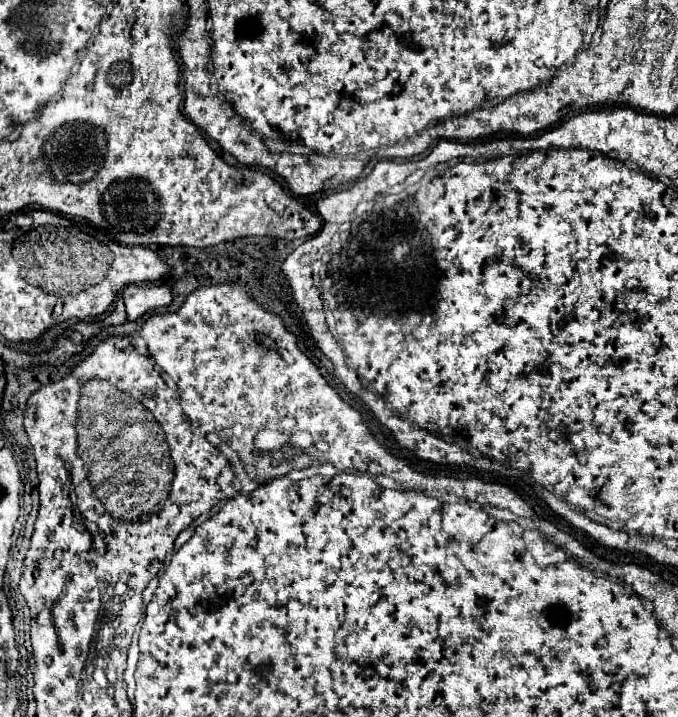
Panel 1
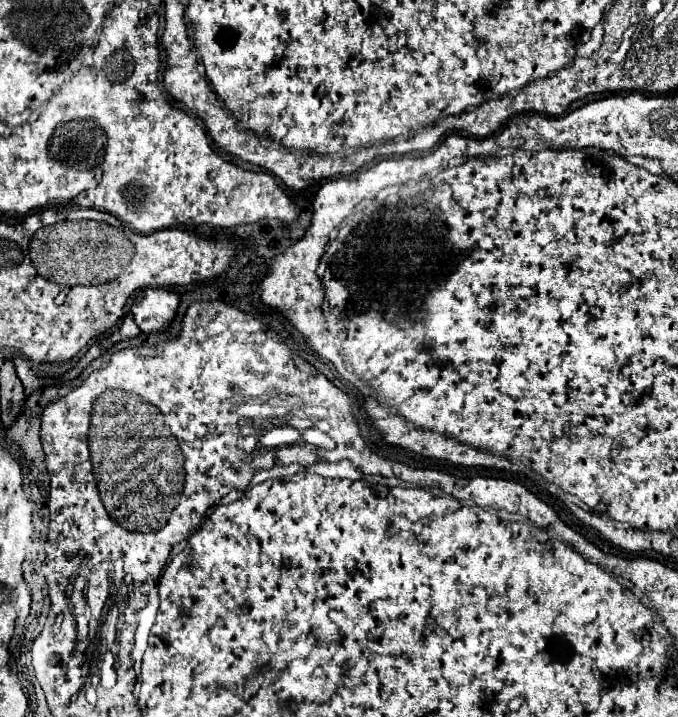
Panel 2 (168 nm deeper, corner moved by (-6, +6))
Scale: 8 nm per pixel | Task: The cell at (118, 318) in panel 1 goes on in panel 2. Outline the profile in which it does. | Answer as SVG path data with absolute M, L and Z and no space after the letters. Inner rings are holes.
M126 315L124 321L122 321L122 327L119 327L114 335L111 333L110 336L108 335L104 339L110 337L112 343L118 343L118 341L130 340L134 339L134 337L138 337L138 335L140 335L140 329L136 327L136 323L130 323L130 321L132 321L132 315Z

